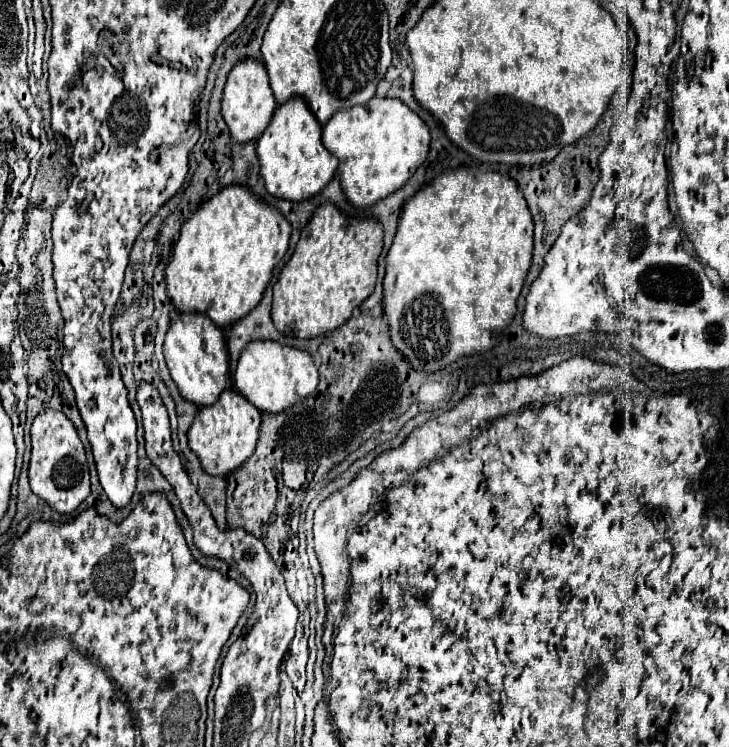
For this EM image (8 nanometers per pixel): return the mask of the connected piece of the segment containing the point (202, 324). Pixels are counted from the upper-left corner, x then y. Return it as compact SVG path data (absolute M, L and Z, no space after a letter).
M195 313L195 315L179 315L165 337L163 345L165 361L171 373L171 379L179 387L181 395L199 405L207 407L215 403L215 399L227 389L227 373L229 373L229 361L227 361L227 347L221 329L207 319L207 315Z

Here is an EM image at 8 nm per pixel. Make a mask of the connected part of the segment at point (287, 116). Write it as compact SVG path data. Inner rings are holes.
M301 97L279 105L269 127L257 141L261 177L269 195L287 201L307 201L315 197L335 175L337 159L321 143L321 123L311 115Z

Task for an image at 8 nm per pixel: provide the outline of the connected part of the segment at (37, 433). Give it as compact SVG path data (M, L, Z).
M47 409L33 419L31 445L33 449L29 459L29 483L33 493L47 501L61 515L73 513L89 495L89 469L85 449L75 425L61 411Z

